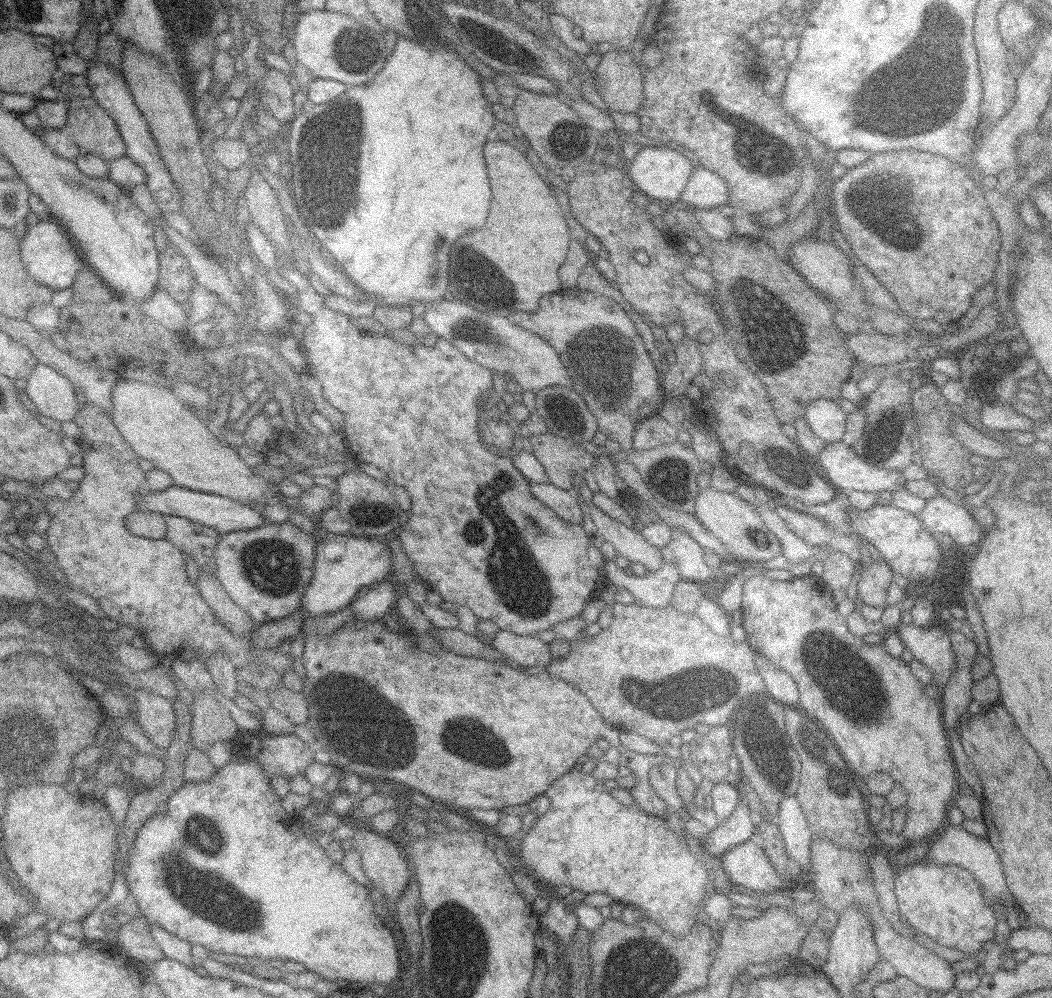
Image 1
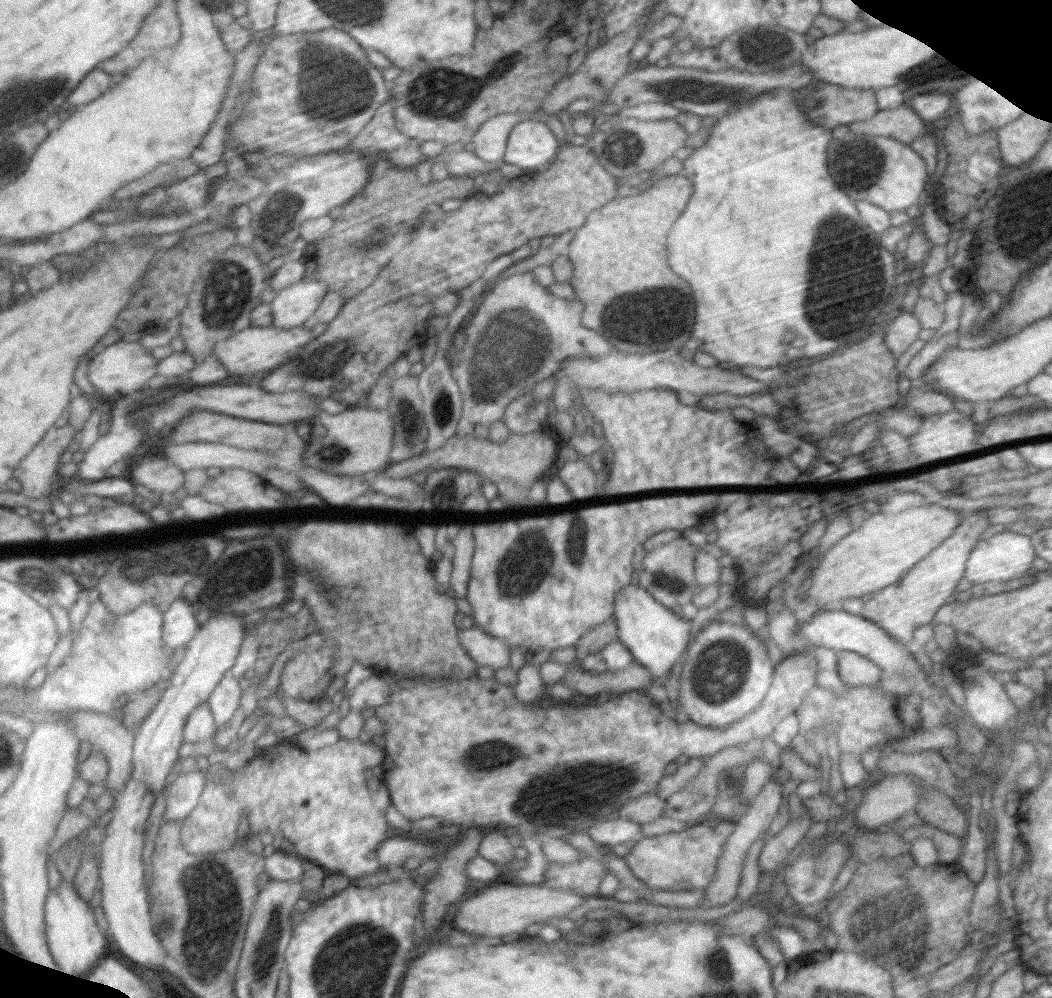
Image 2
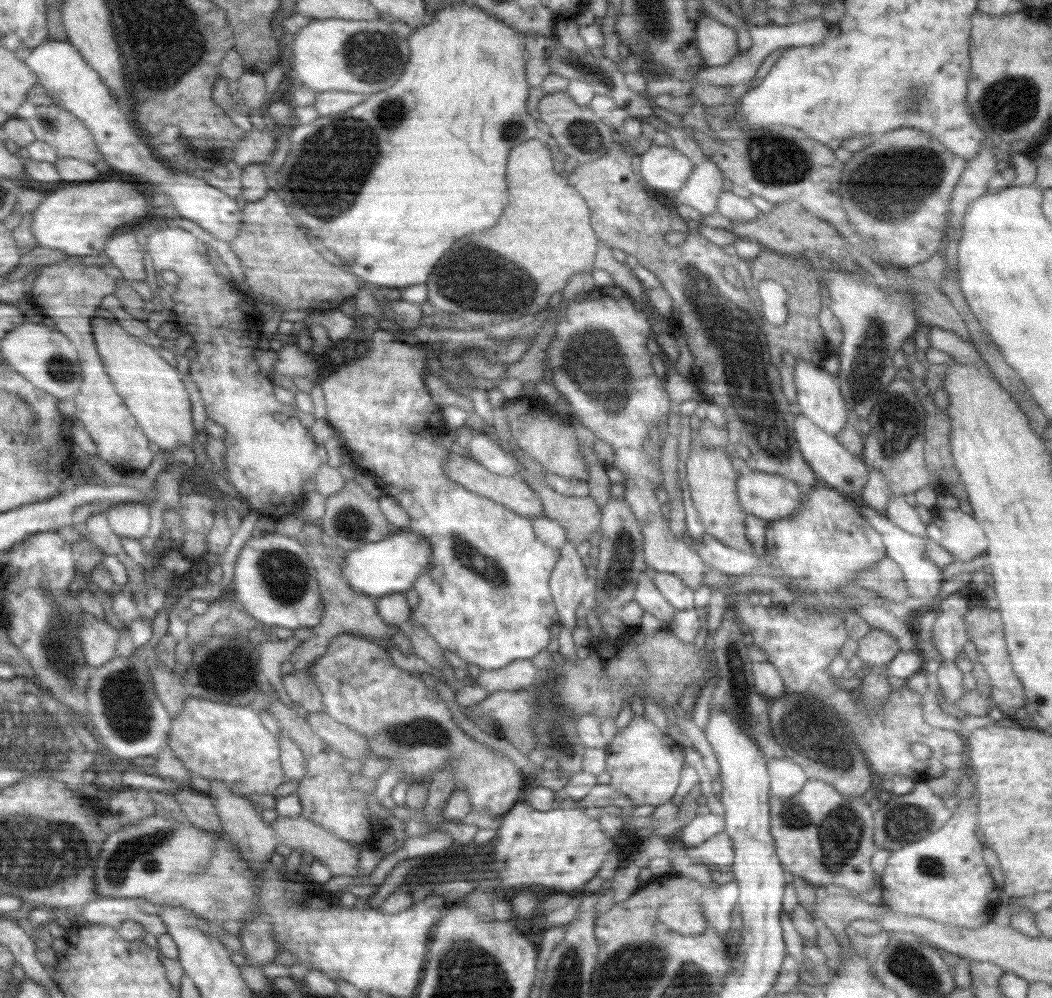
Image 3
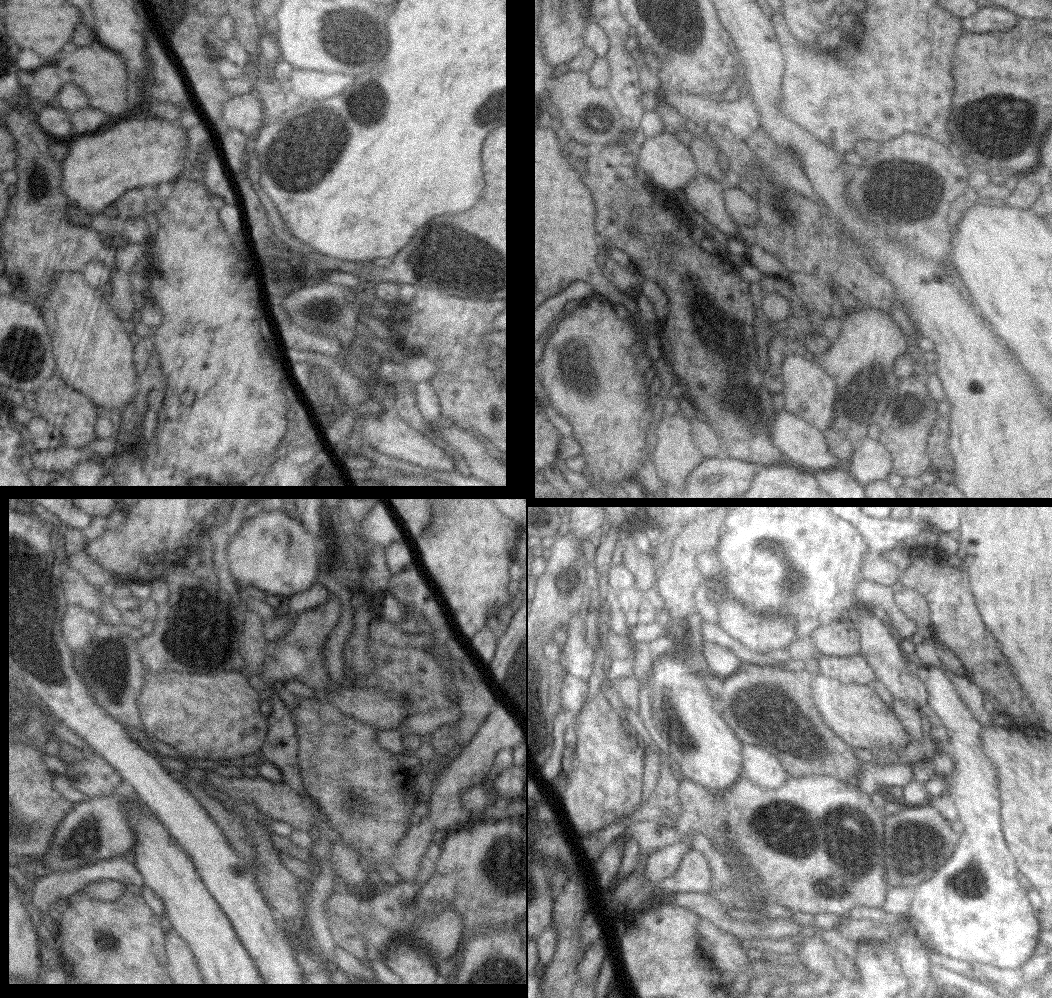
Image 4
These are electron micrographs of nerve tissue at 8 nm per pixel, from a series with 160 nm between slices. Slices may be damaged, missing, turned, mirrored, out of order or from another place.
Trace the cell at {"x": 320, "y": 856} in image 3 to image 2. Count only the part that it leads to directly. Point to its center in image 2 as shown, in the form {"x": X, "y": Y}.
{"x": 503, "y": 910}

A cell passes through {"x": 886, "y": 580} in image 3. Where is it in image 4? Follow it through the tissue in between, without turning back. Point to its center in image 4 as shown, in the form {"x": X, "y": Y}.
{"x": 956, "y": 624}

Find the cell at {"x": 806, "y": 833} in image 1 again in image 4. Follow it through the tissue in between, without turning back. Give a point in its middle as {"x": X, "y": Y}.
{"x": 760, "y": 766}

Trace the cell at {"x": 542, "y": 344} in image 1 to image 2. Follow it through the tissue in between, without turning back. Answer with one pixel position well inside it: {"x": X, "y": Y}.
{"x": 616, "y": 370}

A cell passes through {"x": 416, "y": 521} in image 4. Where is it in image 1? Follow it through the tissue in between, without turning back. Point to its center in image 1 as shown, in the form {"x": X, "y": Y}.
{"x": 344, "y": 563}

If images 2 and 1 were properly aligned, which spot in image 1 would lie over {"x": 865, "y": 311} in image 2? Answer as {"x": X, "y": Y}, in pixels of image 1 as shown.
{"x": 300, "y": 179}

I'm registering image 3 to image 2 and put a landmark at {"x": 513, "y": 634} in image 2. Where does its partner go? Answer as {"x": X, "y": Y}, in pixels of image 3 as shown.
{"x": 490, "y": 646}

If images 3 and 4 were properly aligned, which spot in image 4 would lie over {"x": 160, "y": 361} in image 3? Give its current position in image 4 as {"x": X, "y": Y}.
{"x": 133, "y": 340}

